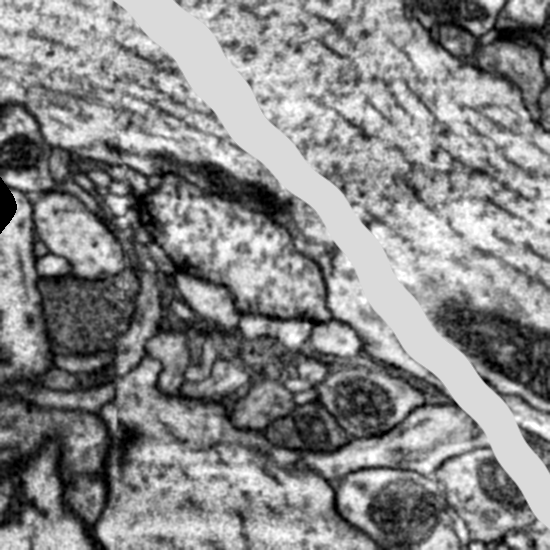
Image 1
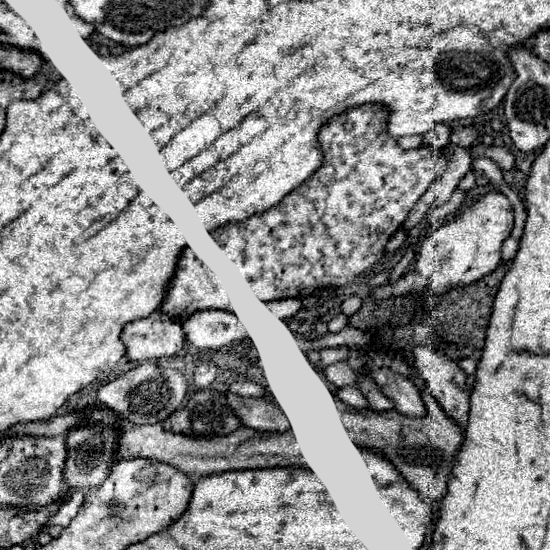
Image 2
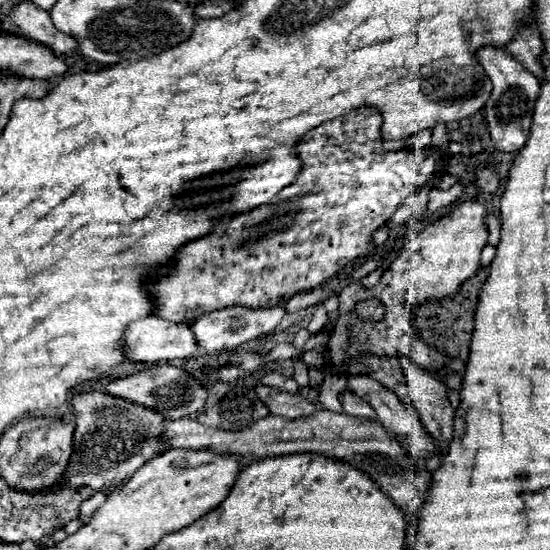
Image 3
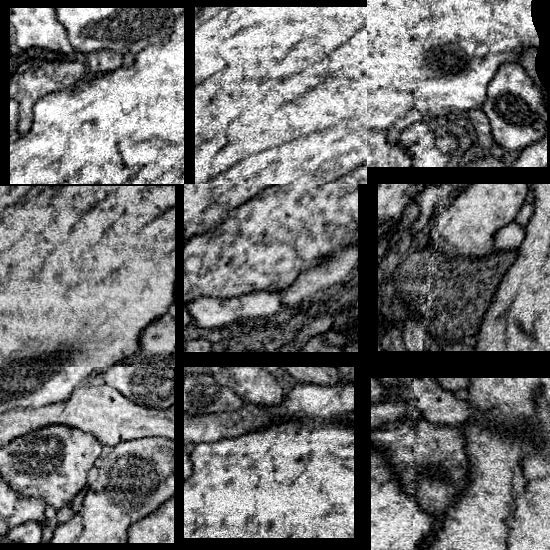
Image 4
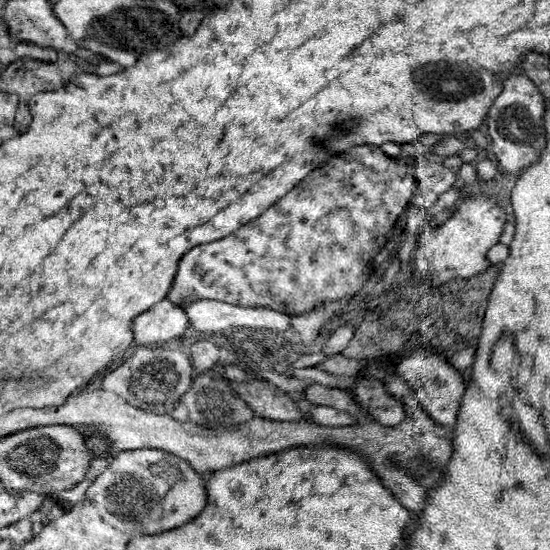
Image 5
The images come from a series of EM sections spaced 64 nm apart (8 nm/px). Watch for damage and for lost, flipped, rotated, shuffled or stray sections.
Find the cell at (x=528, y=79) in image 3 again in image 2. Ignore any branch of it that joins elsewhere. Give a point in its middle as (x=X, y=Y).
(x=529, y=106)

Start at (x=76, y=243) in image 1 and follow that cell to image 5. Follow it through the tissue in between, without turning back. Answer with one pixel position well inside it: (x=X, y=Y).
(x=457, y=250)

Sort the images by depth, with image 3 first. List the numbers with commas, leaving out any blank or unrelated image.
3, 2, 5, 4, 1

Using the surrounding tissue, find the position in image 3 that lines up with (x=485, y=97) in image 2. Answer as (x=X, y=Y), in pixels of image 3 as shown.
(x=466, y=108)

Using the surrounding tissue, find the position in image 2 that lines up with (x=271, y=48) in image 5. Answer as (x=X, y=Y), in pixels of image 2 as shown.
(x=294, y=27)

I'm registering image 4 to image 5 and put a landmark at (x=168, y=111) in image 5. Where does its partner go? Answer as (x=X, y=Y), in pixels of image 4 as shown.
(x=171, y=107)

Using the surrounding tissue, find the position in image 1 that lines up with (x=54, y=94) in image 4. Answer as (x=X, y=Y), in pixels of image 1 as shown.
(x=502, y=76)

